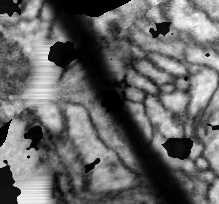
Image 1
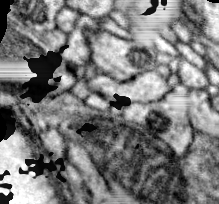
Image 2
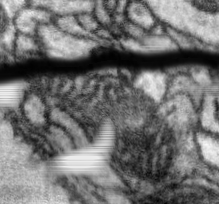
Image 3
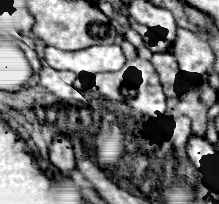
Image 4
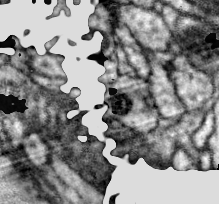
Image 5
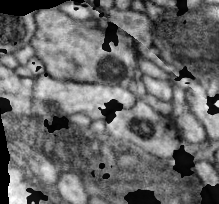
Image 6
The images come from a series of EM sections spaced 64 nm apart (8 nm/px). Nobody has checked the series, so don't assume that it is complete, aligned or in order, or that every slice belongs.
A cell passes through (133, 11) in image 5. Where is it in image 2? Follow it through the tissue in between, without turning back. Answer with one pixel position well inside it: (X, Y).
(213, 74)

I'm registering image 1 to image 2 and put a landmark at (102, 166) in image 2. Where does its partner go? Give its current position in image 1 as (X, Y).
(105, 141)

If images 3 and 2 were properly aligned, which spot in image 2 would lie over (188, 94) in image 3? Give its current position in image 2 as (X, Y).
(213, 151)

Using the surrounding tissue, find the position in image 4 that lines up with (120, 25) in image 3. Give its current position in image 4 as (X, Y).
(120, 0)

